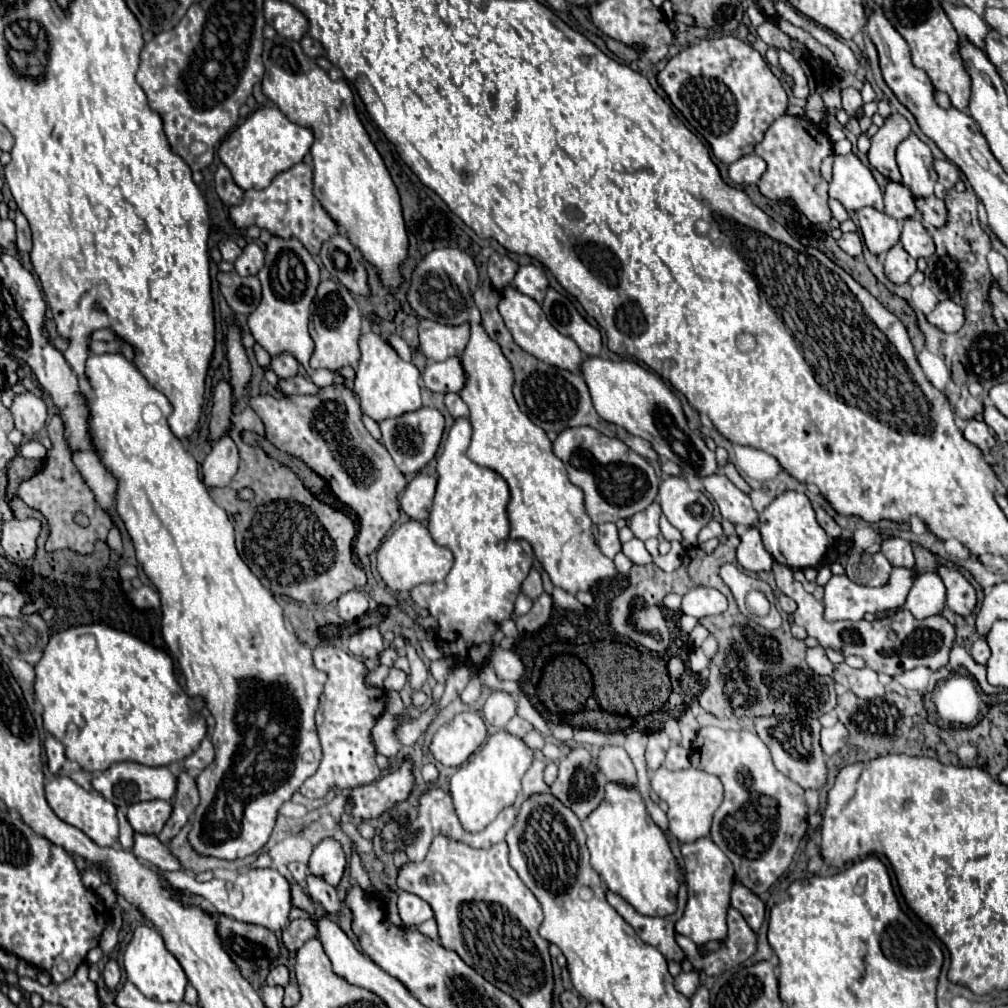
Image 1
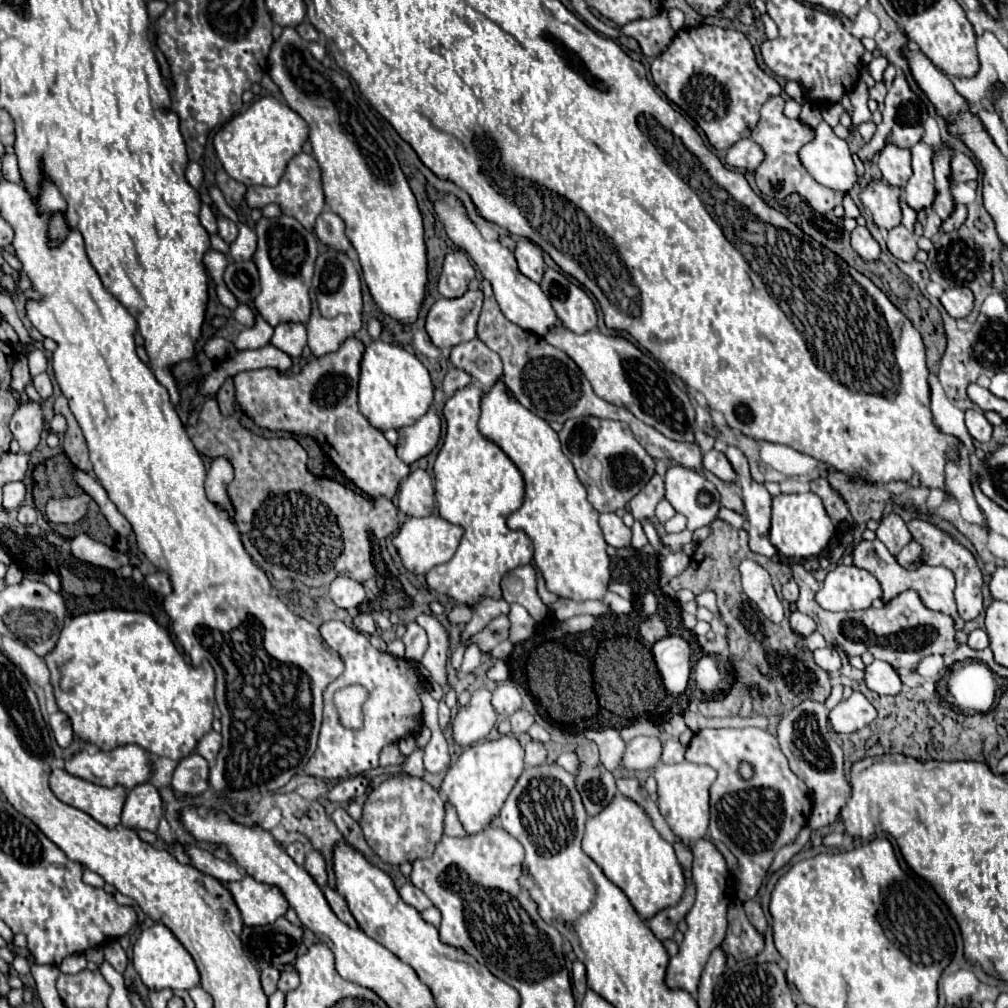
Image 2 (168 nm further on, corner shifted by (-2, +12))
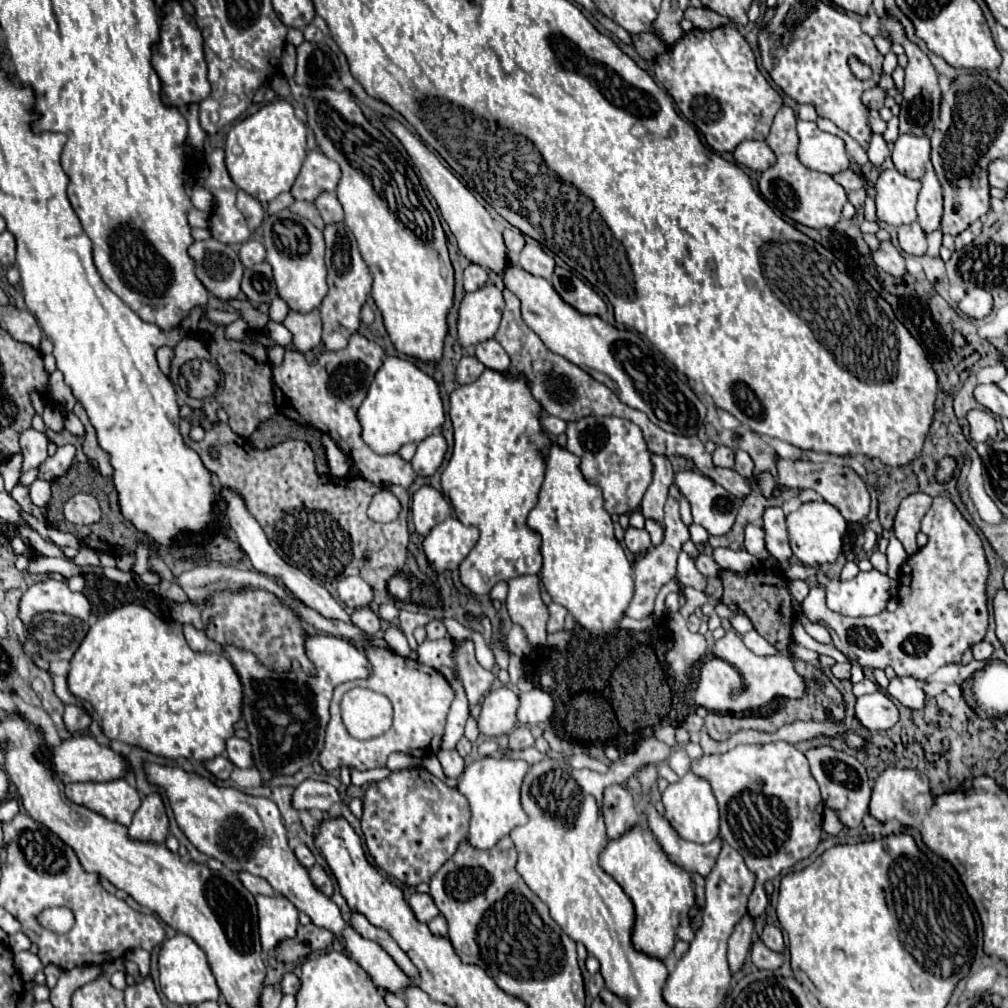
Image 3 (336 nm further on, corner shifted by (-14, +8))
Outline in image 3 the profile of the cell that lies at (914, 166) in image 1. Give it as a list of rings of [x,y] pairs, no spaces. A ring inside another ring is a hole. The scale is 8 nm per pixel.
[[[930,168],[926,172],[926,176],[922,178],[922,190],[918,194],[918,224],[922,226],[922,230],[934,232],[940,228],[940,218],[942,218],[942,186],[934,174],[934,170]]]

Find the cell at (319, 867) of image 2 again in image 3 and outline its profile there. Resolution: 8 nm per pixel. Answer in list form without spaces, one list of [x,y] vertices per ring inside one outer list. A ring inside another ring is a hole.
[[[314,864],[314,866],[310,868],[310,880],[314,882],[314,886],[316,886],[320,892],[324,892],[326,896],[332,896],[332,892],[334,892],[332,880],[330,880],[328,874],[322,870],[322,866]]]

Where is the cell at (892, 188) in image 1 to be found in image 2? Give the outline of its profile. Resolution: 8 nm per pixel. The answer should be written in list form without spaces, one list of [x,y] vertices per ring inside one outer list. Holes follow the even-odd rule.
[[[886,146],[880,152],[880,172],[882,178],[890,184],[896,186],[900,190],[904,190],[908,178],[912,176],[912,168],[910,168],[910,150],[902,150],[896,146]]]

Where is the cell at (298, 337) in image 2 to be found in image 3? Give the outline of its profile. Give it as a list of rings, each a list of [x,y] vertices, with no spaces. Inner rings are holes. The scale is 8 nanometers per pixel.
[[[318,308],[308,312],[308,314],[300,314],[296,310],[290,310],[288,316],[284,318],[284,326],[292,332],[294,336],[294,346],[300,352],[312,350],[320,344],[320,334],[322,334],[322,322],[320,322],[320,312]]]

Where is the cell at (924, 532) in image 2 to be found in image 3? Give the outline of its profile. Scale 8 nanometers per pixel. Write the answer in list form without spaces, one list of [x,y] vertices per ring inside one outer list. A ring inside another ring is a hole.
[[[936,496],[930,510],[922,520],[922,532],[928,536],[928,544],[920,548],[916,554],[908,556],[908,560],[900,568],[900,590],[898,590],[898,608],[894,612],[882,610],[870,618],[854,618],[848,620],[844,614],[836,614],[828,610],[824,600],[824,586],[814,586],[810,594],[804,598],[802,614],[810,622],[822,622],[832,628],[842,642],[848,642],[854,648],[856,660],[864,668],[880,668],[892,666],[898,676],[912,676],[916,680],[926,680],[944,664],[958,664],[968,648],[976,642],[984,640],[988,628],[988,608],[986,596],[986,578],[988,578],[988,562],[984,558],[980,536],[960,514],[956,504],[950,498]]]

